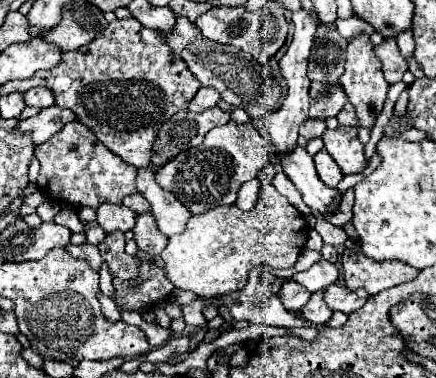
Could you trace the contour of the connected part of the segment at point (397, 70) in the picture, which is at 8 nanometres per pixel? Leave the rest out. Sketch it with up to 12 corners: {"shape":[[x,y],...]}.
{"shape":[[396,39],[374,47],[390,85],[402,79],[406,67]]}

